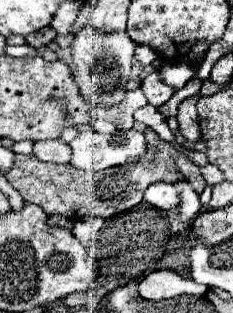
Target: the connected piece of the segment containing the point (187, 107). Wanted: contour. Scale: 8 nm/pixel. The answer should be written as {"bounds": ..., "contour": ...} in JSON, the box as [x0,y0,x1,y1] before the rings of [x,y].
{"bounds":[177,93,201,151],"contour":[[[197,93],[193,97],[187,97],[179,105],[179,111],[177,111],[179,131],[183,133],[183,137],[185,137],[185,149],[189,149],[189,151],[195,151],[193,145],[201,139],[199,125],[197,125],[197,113],[195,113],[195,103],[199,101],[199,97],[201,97],[201,93]]]}

